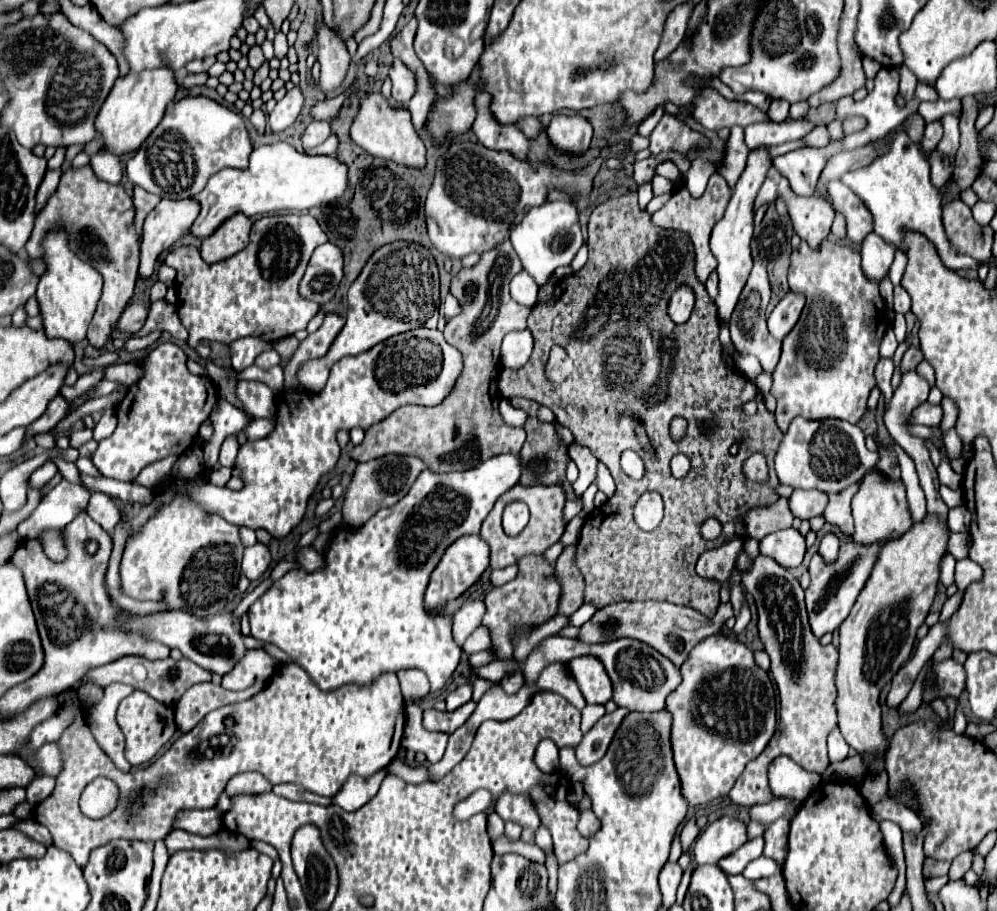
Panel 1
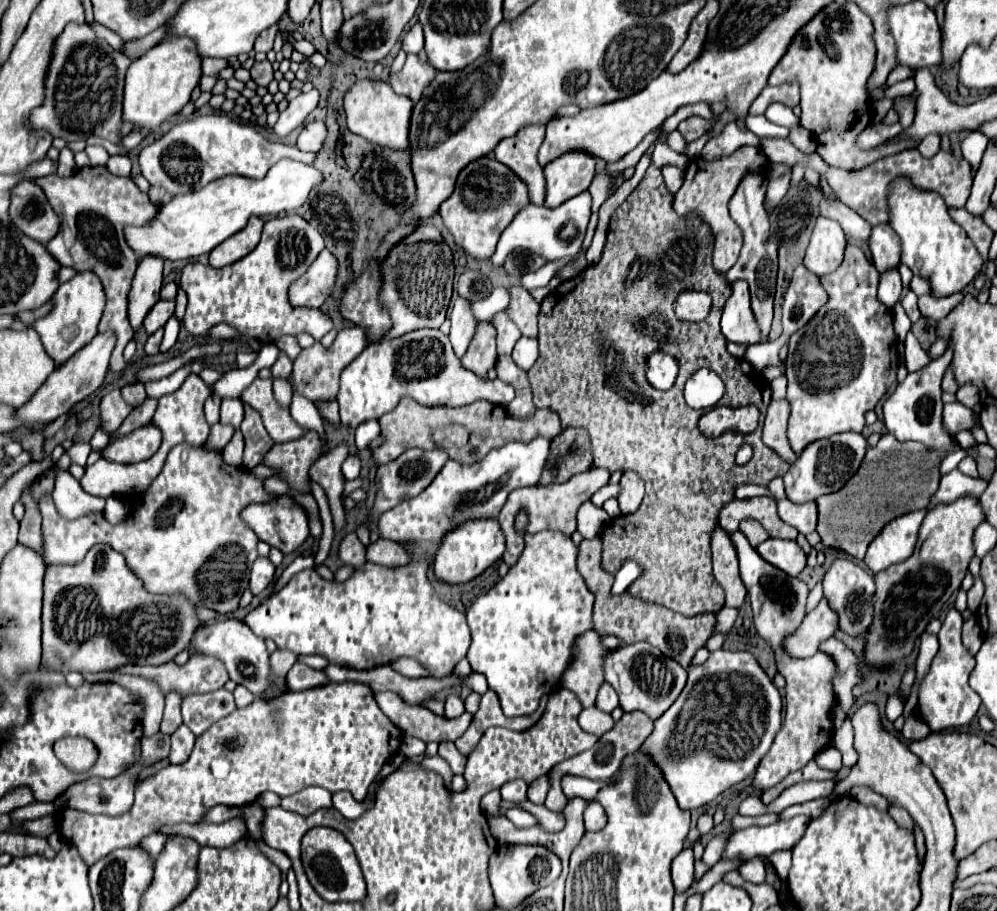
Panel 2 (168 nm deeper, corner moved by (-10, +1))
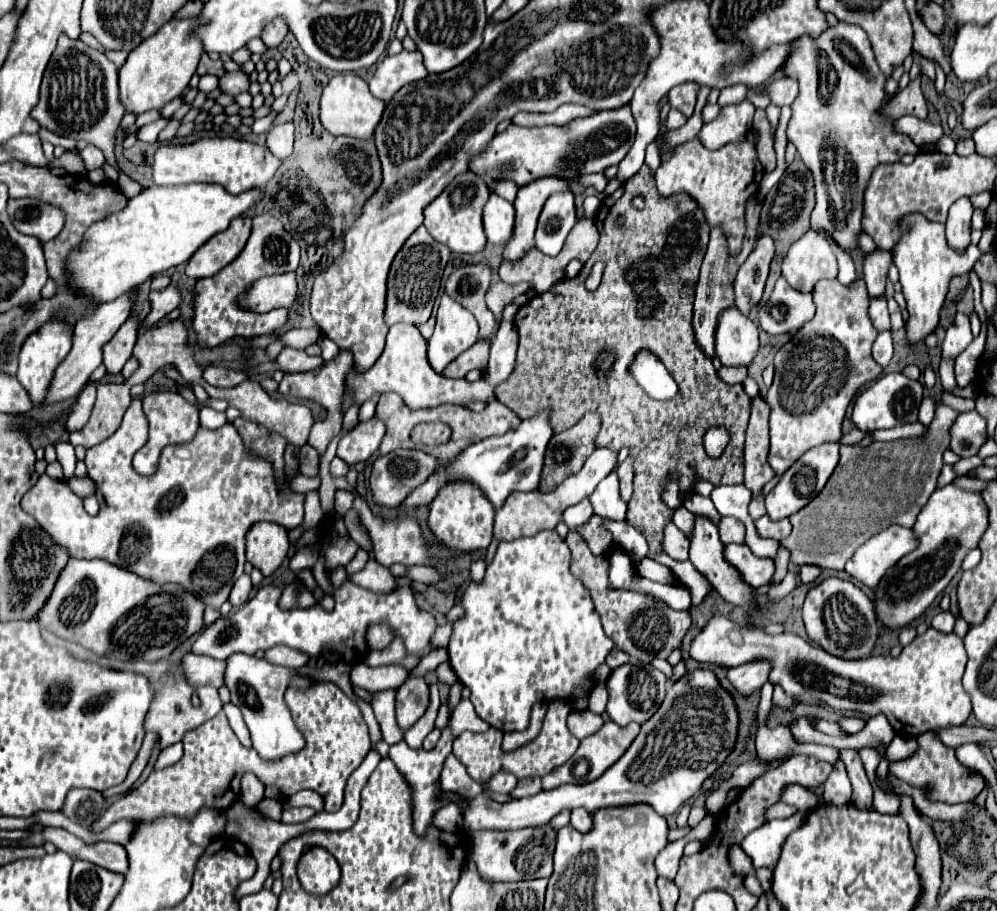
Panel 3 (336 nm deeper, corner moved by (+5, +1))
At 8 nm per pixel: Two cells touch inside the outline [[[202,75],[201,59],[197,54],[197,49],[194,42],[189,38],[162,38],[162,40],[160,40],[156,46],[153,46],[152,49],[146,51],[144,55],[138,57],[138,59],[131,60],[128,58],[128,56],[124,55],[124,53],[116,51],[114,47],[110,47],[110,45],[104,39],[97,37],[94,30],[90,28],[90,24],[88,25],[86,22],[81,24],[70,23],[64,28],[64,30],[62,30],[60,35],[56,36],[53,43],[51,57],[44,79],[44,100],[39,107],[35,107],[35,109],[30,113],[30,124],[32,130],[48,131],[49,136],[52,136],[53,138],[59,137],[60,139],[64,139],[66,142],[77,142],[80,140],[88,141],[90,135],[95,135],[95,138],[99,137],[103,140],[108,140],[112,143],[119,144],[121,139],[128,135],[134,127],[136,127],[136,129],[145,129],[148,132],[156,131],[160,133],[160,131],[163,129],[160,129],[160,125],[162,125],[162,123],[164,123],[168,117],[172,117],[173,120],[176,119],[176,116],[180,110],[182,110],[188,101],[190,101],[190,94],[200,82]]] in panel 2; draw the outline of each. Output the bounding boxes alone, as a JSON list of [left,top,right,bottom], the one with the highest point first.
[[30,22,133,144],[122,37,202,133]]

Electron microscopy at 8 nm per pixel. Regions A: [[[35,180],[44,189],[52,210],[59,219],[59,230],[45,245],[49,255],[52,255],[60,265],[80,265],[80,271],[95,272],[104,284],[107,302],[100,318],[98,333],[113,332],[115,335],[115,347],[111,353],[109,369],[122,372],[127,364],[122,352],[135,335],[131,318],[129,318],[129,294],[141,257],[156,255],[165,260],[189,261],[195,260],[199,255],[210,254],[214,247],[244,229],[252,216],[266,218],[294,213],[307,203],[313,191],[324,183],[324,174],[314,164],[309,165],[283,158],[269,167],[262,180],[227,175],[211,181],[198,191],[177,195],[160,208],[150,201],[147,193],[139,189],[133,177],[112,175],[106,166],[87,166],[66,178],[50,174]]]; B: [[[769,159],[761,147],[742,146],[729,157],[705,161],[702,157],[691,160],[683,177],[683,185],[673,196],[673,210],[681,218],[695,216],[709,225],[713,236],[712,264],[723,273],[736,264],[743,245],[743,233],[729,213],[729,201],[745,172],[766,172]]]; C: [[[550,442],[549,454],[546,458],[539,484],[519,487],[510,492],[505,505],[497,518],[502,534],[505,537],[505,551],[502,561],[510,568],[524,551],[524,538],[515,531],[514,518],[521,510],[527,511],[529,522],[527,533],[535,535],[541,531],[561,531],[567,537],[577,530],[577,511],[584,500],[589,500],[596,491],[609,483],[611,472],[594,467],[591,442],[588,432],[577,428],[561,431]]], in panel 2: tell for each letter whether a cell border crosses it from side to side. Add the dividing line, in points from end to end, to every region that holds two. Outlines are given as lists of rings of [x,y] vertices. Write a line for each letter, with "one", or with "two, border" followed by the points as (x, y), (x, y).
A: two, border (159, 208), (147, 224), (129, 225), (124, 230), (127, 244), (139, 258)
B: one
C: two, border (593, 467), (573, 474), (564, 482), (539, 484)

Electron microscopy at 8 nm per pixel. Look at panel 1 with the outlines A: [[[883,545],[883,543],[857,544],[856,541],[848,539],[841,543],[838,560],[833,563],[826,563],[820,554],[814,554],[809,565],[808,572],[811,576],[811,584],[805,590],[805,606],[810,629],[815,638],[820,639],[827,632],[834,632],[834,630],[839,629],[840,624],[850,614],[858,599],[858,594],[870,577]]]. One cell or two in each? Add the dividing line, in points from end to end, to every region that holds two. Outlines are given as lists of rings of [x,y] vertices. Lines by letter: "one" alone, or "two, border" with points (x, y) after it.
A: one

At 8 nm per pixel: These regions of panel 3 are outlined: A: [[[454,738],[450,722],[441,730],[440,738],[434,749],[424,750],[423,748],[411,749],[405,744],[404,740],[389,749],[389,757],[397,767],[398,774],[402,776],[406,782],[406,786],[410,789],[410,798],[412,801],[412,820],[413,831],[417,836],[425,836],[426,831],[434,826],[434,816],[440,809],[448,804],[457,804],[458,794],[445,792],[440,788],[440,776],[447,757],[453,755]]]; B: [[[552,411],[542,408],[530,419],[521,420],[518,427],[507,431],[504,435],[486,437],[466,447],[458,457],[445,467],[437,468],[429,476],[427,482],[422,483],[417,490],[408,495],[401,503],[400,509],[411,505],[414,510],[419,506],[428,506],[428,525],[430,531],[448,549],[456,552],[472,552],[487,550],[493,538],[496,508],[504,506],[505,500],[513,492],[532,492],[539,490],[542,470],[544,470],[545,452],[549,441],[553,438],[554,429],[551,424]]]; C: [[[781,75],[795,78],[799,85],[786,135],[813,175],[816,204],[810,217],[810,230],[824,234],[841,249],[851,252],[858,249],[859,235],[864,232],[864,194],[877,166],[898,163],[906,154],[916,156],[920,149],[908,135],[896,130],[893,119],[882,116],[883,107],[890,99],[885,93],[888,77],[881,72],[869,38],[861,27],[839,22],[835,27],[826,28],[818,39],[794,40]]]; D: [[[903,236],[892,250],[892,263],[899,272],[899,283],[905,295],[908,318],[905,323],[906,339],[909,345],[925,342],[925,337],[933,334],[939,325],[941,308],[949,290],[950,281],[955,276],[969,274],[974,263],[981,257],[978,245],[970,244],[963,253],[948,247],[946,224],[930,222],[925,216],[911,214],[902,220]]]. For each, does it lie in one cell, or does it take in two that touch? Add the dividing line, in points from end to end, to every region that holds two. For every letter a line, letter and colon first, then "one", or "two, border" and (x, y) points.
A: one
B: two, border (428, 505), (437, 491), (447, 481), (464, 479), (475, 484), (495, 508)
C: one
D: one

